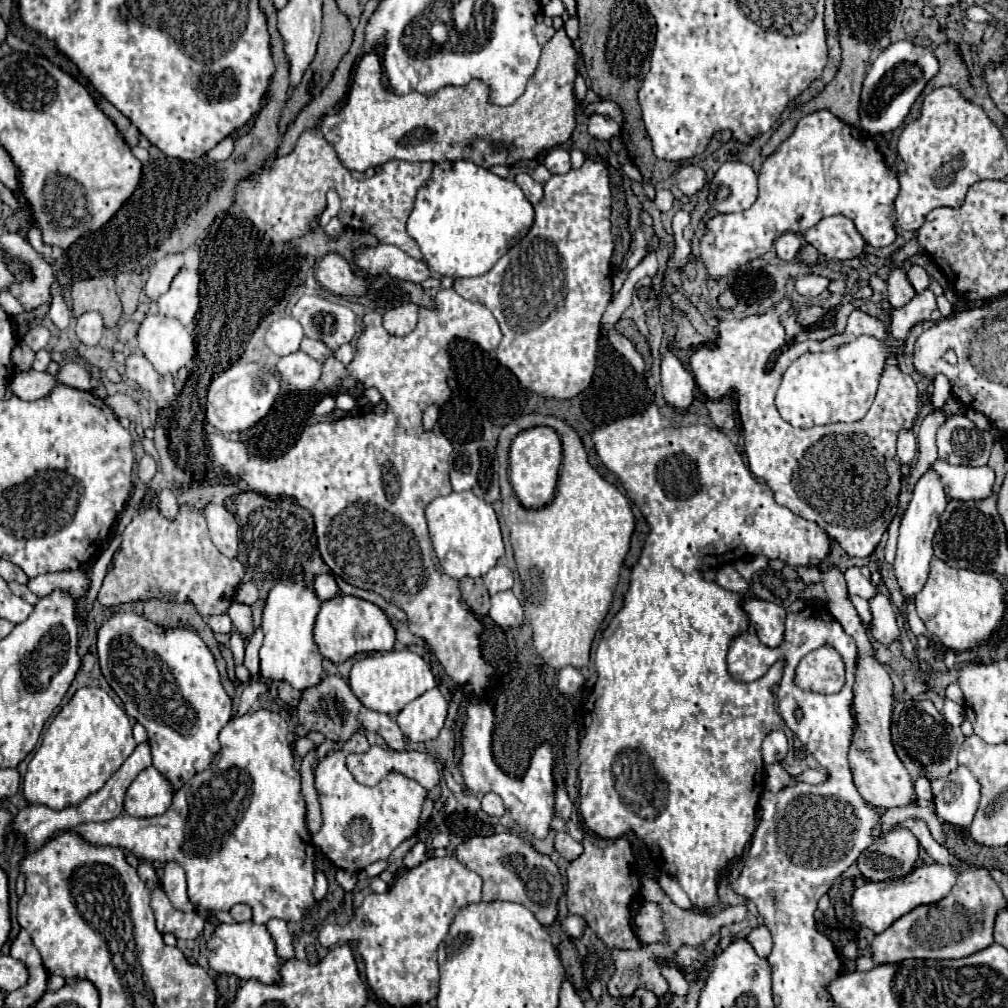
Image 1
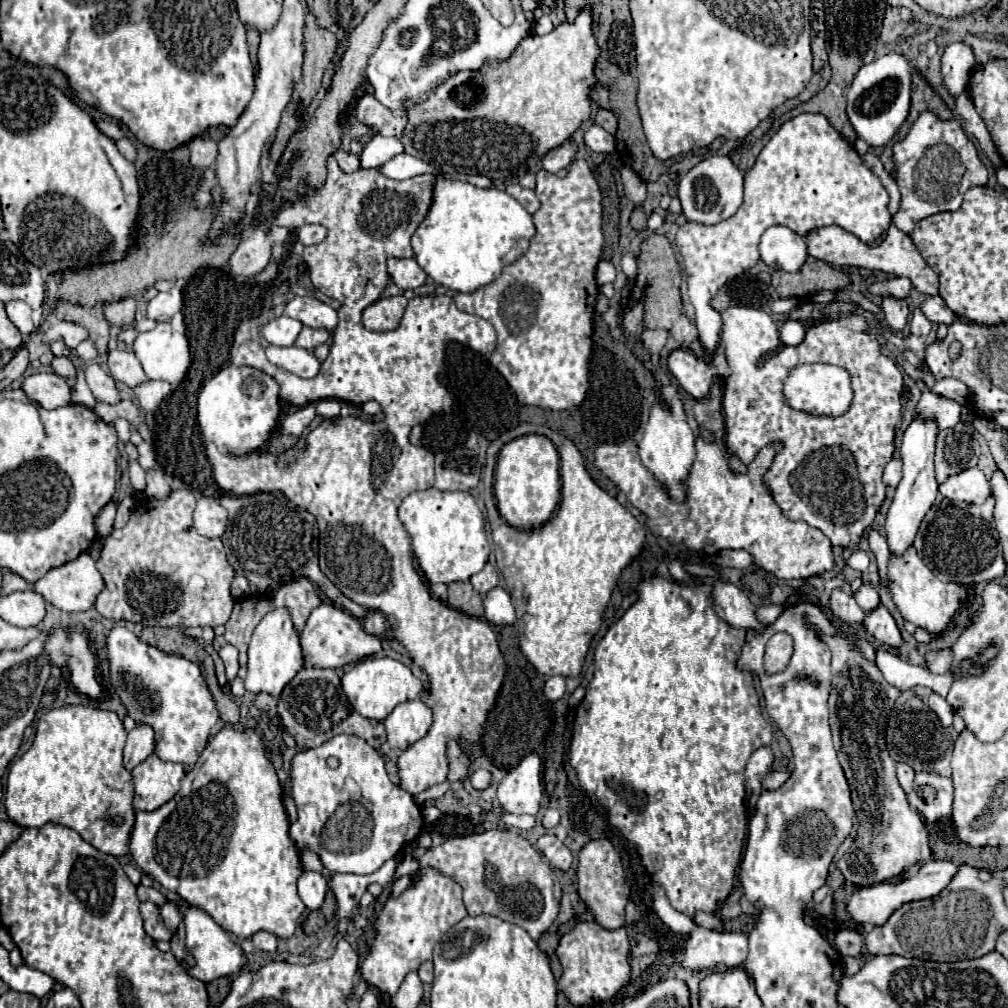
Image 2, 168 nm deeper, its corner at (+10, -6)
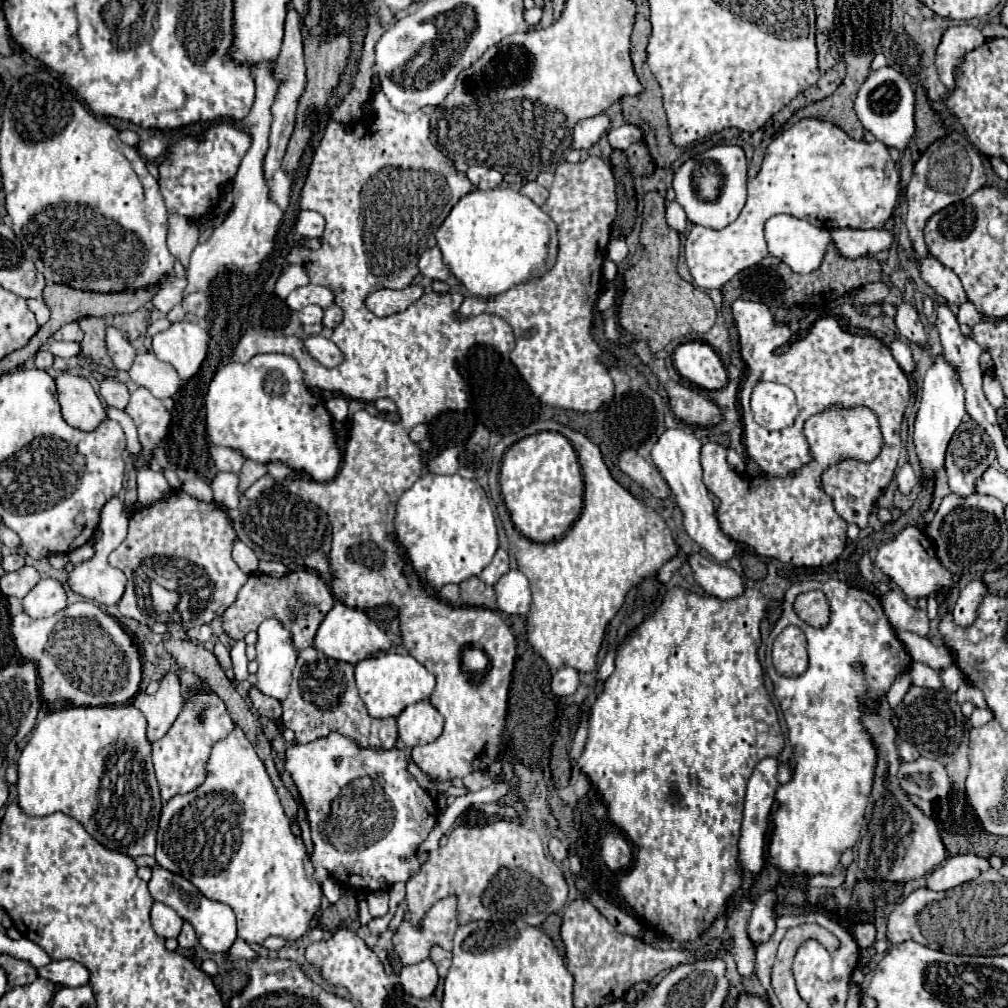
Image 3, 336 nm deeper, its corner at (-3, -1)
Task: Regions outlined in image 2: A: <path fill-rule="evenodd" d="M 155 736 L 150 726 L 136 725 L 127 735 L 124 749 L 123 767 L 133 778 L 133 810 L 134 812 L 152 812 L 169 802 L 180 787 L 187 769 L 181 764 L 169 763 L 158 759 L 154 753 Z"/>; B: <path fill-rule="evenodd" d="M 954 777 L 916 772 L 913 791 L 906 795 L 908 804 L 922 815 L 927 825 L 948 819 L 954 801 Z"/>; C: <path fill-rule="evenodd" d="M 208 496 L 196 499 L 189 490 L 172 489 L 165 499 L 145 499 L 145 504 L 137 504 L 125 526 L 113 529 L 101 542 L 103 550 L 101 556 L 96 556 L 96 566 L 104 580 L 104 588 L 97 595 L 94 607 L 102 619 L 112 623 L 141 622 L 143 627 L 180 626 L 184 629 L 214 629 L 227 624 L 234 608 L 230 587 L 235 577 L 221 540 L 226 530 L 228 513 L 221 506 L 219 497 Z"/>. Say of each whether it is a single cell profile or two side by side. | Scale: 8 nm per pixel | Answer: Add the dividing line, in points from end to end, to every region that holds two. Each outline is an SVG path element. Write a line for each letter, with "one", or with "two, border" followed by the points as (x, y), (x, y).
A: two, border (154, 753), (143, 759), (129, 772)
B: one
C: two, border (196, 499), (191, 517), (194, 528), (201, 535), (220, 539)

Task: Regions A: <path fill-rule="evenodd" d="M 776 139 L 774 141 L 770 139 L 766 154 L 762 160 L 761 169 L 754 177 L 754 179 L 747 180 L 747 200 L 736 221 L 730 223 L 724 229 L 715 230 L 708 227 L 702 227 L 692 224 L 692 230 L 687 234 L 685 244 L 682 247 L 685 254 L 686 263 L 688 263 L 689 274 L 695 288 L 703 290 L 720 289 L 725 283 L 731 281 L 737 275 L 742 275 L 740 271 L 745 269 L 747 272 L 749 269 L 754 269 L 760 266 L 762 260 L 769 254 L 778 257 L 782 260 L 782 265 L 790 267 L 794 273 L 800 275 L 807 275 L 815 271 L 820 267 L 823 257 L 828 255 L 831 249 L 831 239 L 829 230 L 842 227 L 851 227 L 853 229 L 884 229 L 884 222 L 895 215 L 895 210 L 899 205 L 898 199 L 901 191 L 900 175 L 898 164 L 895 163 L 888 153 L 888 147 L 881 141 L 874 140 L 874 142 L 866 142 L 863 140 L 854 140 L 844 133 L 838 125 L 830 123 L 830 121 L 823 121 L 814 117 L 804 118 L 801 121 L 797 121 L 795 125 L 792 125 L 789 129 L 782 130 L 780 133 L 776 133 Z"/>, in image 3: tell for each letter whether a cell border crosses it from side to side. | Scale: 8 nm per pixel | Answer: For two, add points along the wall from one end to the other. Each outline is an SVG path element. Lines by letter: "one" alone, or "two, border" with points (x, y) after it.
A: two, border (828, 230), (791, 214), (773, 214), (763, 225), (769, 253)

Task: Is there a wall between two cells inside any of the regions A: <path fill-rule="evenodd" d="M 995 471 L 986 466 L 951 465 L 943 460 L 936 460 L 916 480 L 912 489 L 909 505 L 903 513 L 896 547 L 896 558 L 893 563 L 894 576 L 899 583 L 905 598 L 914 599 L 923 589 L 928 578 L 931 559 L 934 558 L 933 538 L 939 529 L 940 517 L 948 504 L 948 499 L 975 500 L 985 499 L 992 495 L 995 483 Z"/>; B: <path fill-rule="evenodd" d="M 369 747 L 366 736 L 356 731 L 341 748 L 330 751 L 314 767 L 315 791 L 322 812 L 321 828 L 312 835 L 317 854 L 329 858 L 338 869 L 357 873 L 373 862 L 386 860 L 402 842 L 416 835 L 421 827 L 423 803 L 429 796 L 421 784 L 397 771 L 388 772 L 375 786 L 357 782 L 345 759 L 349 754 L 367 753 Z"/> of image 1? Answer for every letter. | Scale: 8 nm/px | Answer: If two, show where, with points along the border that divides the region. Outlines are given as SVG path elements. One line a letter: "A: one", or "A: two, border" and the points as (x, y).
A: two, border (931, 467), (938, 474), (944, 493), (948, 498)
B: one

